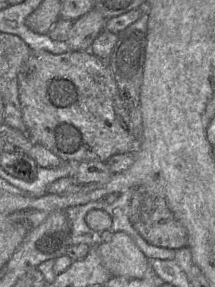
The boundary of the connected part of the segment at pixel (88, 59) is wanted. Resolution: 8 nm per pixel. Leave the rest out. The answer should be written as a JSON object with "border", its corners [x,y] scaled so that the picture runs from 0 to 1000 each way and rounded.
{"border":[[[149,178],[88,261],[88,348],[121,470],[153,502],[186,502],[298,561],[470,561],[540,537],[619,533],[642,491],[600,460],[605,380],[549,314],[530,265],[493,209],[419,178],[326,178],[242,188],[219,178]]]}

